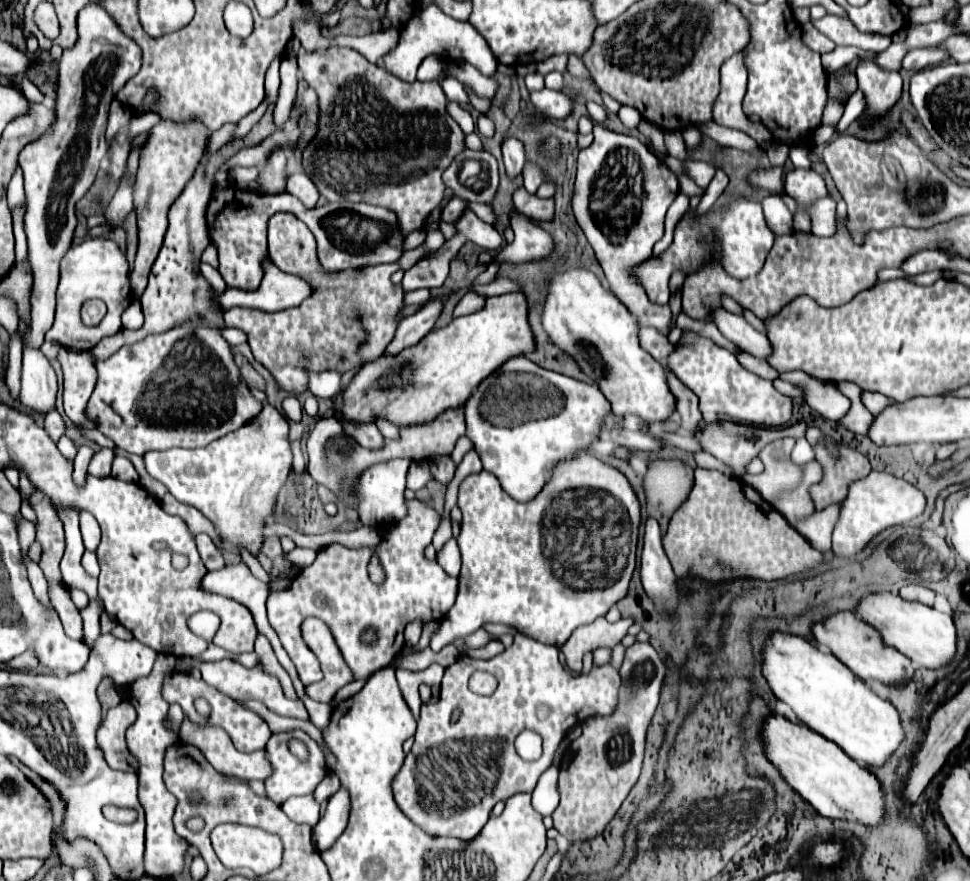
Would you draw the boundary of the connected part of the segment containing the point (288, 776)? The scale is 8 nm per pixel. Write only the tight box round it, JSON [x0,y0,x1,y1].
[265,731,329,803]

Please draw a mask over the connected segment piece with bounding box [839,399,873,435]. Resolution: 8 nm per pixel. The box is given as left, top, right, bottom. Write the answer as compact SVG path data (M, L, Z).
M861 399L851 401L851 409L845 413L843 419L839 419L839 425L843 425L845 429L859 433L859 435L867 435L867 429L871 425L873 417L871 413L865 409L865 405L861 403Z

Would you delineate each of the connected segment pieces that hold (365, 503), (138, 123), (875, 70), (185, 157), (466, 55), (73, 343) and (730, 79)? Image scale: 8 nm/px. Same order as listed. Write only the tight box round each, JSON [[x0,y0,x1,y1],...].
[[287,459,409,549],[127,115,157,137],[857,61,903,129],[129,119,209,299],[383,3,497,83],[45,237,129,349],[713,53,775,149]]

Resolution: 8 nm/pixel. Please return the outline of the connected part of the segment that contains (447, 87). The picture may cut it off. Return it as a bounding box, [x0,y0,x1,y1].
[441,77,469,105]

